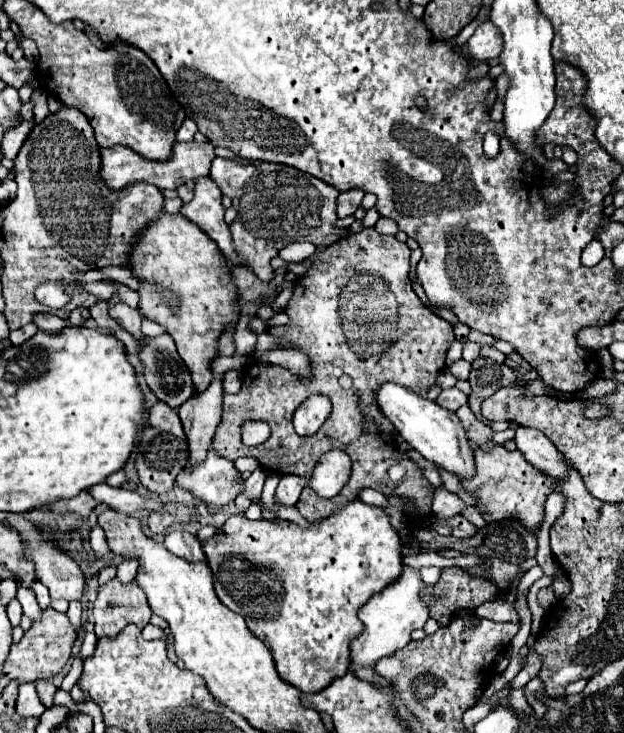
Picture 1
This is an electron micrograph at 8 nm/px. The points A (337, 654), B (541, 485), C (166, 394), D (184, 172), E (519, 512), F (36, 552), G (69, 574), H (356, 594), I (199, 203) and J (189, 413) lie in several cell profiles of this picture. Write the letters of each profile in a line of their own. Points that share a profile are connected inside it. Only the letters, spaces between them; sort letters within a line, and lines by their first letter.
A H
B E
C
D
F G
I
J

